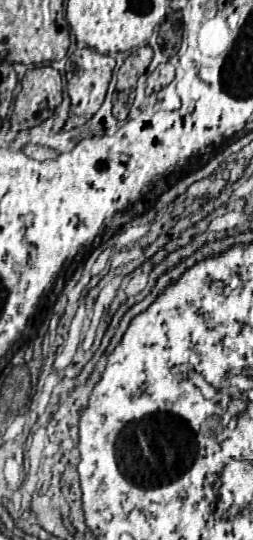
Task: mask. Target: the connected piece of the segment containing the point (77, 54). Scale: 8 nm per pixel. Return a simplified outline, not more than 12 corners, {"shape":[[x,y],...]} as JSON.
{"shape":[[76,48],[66,62],[68,128],[102,106],[114,58]]}

